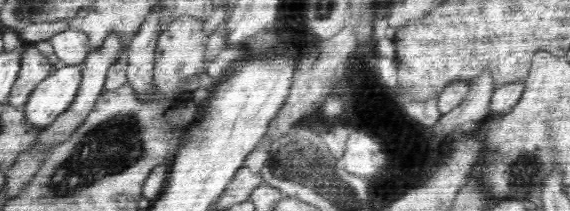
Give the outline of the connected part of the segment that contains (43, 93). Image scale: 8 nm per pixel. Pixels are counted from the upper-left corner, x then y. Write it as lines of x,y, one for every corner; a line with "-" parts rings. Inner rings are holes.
82,63
65,65
42,80
22,106
26,122
34,128
52,124
76,100
83,70

